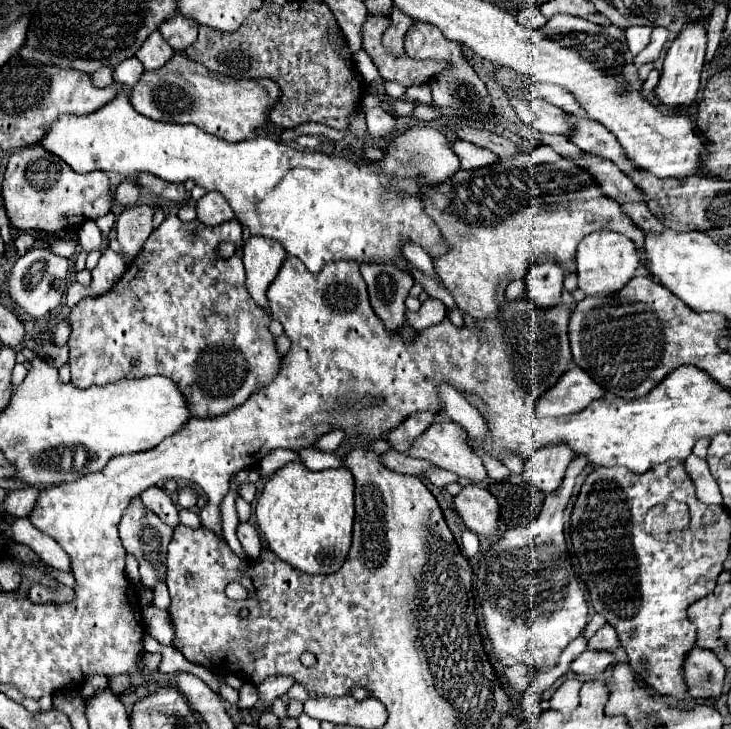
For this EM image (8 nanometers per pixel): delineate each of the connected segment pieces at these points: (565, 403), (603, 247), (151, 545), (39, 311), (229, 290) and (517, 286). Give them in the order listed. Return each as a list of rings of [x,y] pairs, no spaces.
[[[581,367],[569,369],[553,389],[549,389],[537,403],[539,417],[561,417],[583,411],[591,401],[603,399],[605,391],[589,379]]]
[[[599,229],[587,235],[579,247],[577,247],[577,275],[579,275],[579,289],[585,295],[595,295],[595,293],[609,293],[609,291],[619,291],[629,279],[635,277],[637,269],[641,267],[641,259],[637,253],[635,243],[615,231],[609,229]]]
[[[135,497],[135,499],[131,499],[129,507],[125,509],[125,513],[121,517],[119,535],[121,535],[123,547],[127,549],[127,553],[135,555],[137,561],[139,561],[139,573],[141,573],[143,585],[153,589],[157,579],[165,579],[165,571],[167,571],[167,565],[165,565],[165,561],[167,561],[167,545],[171,541],[173,527],[167,527],[167,523],[163,523],[151,509],[143,507],[141,499]]]
[[[31,249],[23,257],[17,259],[9,273],[7,281],[7,291],[9,297],[15,305],[19,305],[27,315],[39,319],[53,311],[63,295],[65,295],[65,279],[67,279],[67,269],[69,269],[69,259],[57,257],[51,249]]]
[[[169,215],[145,241],[141,253],[135,257],[135,261],[127,267],[127,271],[123,273],[123,277],[115,283],[115,287],[101,295],[101,297],[89,297],[83,299],[75,305],[75,309],[71,309],[67,321],[71,323],[71,339],[69,339],[69,365],[71,365],[71,383],[79,389],[91,387],[95,385],[107,385],[107,383],[115,383],[121,379],[135,379],[135,377],[149,377],[149,375],[163,375],[169,377],[171,381],[175,381],[175,385],[179,387],[179,391],[183,391],[183,395],[187,395],[187,401],[191,403],[191,415],[193,417],[215,417],[215,415],[223,415],[225,411],[231,411],[233,407],[241,405],[253,391],[261,389],[263,385],[267,385],[275,373],[279,373],[281,367],[281,357],[275,351],[275,337],[269,333],[269,313],[259,309],[253,299],[249,297],[247,289],[245,289],[245,269],[243,269],[243,261],[241,255],[233,255],[229,259],[221,259],[217,257],[217,247],[221,243],[239,243],[241,241],[241,225],[233,219],[227,221],[223,225],[217,227],[207,227],[203,223],[199,223],[197,219],[191,223],[183,223],[181,219],[177,219],[175,215]]]
[[[515,279],[515,281],[511,281],[507,285],[505,295],[507,295],[507,299],[519,299],[523,295],[523,291],[525,291],[525,281],[523,279]]]

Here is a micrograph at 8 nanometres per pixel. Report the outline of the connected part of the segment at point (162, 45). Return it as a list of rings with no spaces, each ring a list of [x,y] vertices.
[[[153,31],[145,39],[143,47],[137,51],[137,59],[143,63],[145,71],[153,71],[153,69],[163,67],[171,59],[171,55],[173,55],[173,49],[165,43],[165,39],[161,37],[159,31]]]

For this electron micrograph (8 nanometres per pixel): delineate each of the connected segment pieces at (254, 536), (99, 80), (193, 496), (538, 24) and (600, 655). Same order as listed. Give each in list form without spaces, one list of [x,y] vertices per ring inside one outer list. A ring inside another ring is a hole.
[[[241,523],[237,529],[237,537],[239,537],[243,549],[247,549],[247,551],[253,551],[259,543],[259,531],[251,523]]]
[[[103,67],[99,71],[95,71],[95,75],[91,75],[91,81],[95,87],[109,87],[113,83],[113,77],[111,77],[111,69],[109,67]]]
[[[185,487],[185,489],[181,489],[181,491],[179,491],[177,501],[179,501],[179,505],[181,505],[183,509],[193,509],[193,507],[195,507],[195,503],[197,503],[197,493],[195,493],[193,489]]]
[[[525,7],[525,9],[519,9],[517,21],[519,21],[523,27],[527,27],[527,29],[541,29],[541,27],[547,23],[547,19],[541,15],[539,7]]]
[[[583,651],[571,663],[571,671],[575,675],[595,675],[595,673],[605,671],[613,663],[615,663],[615,657],[609,651]]]

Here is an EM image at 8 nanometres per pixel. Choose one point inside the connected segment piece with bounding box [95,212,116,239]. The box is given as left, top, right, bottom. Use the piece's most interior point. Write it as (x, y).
(106, 223)

